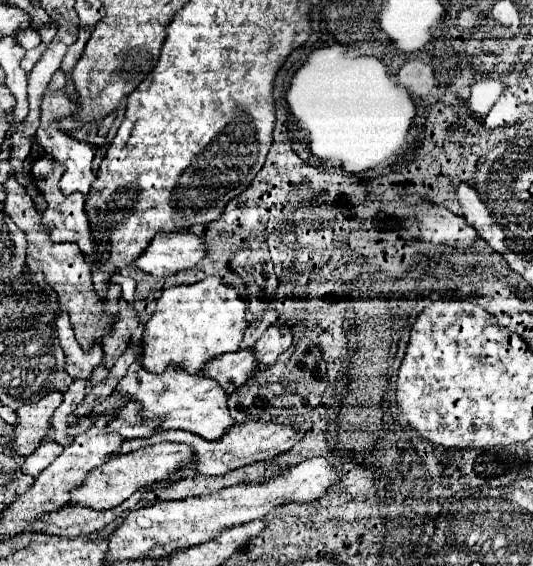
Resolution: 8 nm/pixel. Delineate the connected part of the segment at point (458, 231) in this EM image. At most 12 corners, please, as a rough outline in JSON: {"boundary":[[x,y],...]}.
{"boundary":[[417,206],[423,240],[465,252],[477,230],[445,206]]}

